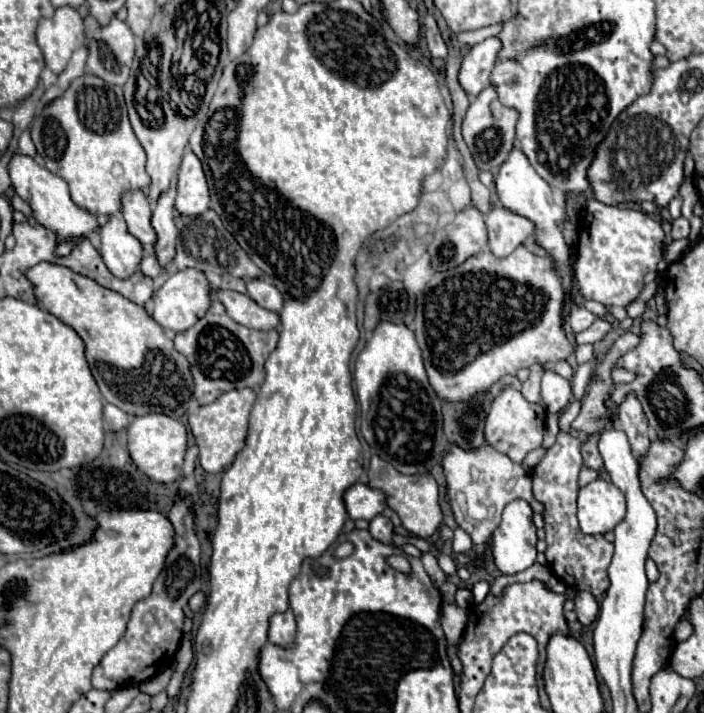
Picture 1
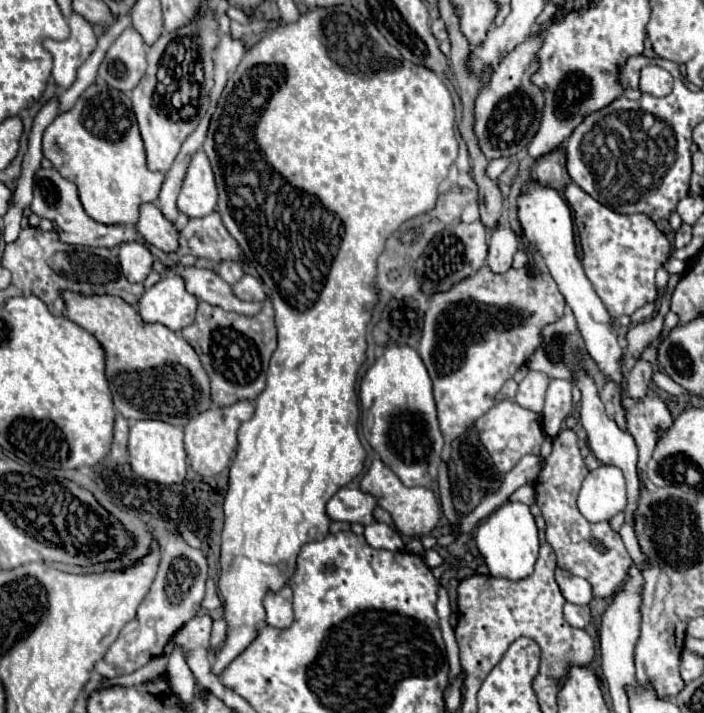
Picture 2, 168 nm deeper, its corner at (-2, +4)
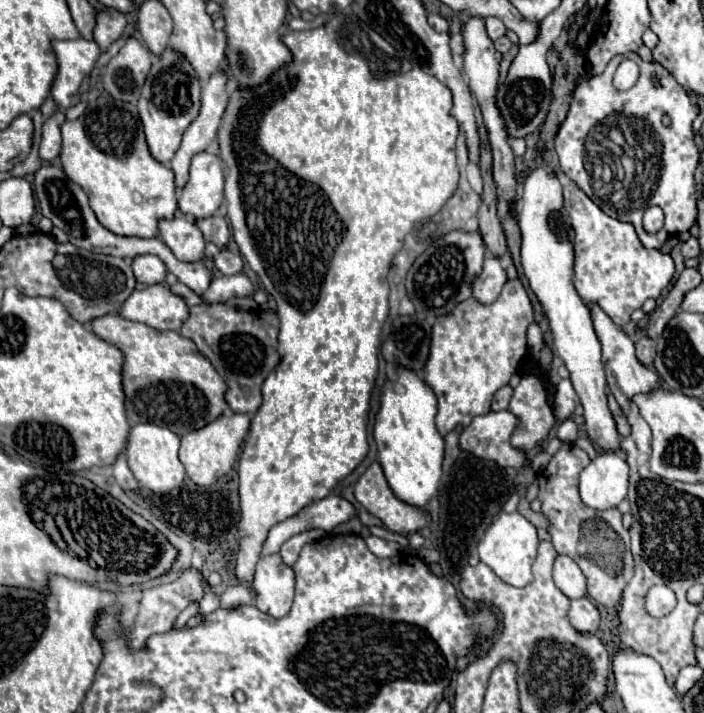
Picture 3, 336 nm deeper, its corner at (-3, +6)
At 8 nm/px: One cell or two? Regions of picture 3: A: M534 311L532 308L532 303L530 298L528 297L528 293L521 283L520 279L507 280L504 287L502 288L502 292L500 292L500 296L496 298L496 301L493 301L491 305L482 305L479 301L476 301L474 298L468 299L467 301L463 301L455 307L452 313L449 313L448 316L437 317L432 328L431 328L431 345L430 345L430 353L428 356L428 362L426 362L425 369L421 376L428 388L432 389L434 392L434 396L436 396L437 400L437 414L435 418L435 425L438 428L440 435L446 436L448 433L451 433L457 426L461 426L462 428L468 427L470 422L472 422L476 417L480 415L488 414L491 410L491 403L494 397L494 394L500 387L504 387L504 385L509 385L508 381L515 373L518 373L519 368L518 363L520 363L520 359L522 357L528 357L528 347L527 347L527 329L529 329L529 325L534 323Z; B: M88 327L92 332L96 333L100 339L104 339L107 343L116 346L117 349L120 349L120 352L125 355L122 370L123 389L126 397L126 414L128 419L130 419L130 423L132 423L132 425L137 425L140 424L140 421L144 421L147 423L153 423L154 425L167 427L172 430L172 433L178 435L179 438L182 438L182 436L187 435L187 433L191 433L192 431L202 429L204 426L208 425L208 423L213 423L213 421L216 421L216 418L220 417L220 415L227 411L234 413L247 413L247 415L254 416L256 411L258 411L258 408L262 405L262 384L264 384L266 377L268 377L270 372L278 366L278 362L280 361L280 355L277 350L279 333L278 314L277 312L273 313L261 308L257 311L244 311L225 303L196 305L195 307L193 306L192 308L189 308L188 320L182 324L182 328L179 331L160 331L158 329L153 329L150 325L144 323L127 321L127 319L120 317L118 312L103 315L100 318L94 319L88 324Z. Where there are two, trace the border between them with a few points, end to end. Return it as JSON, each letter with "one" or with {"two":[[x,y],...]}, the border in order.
{"A":"one","B":{"two":[[178,331],[195,344],[197,349],[223,378],[226,385],[224,398],[229,410]]}}

